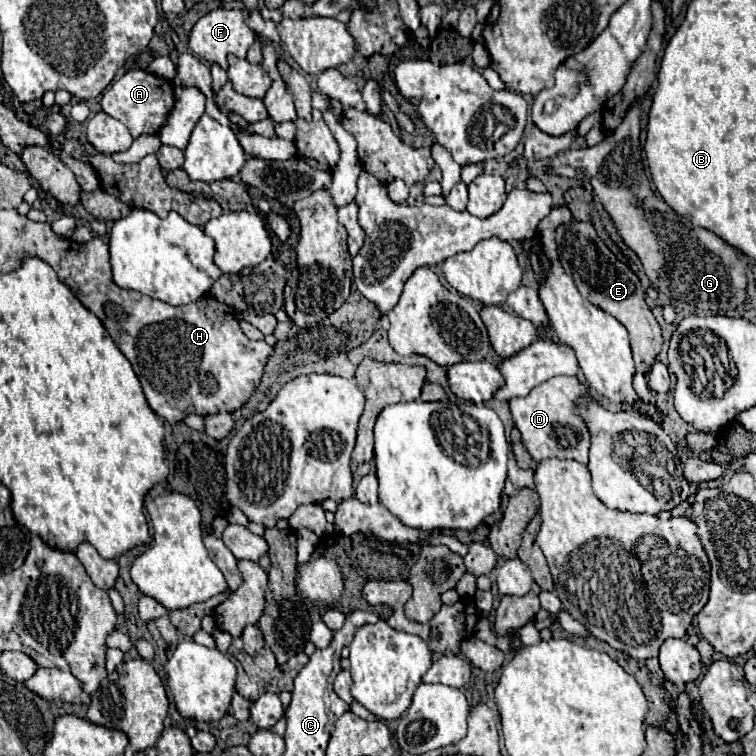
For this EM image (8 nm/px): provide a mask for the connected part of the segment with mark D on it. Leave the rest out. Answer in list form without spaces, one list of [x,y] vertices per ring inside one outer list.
[[[551,377],[549,381],[531,389],[527,397],[517,397],[509,401],[509,411],[515,427],[521,431],[523,445],[535,461],[541,459],[577,459],[587,465],[589,453],[589,431],[585,431],[585,423],[573,415],[573,399],[585,391],[585,385],[577,377]]]

